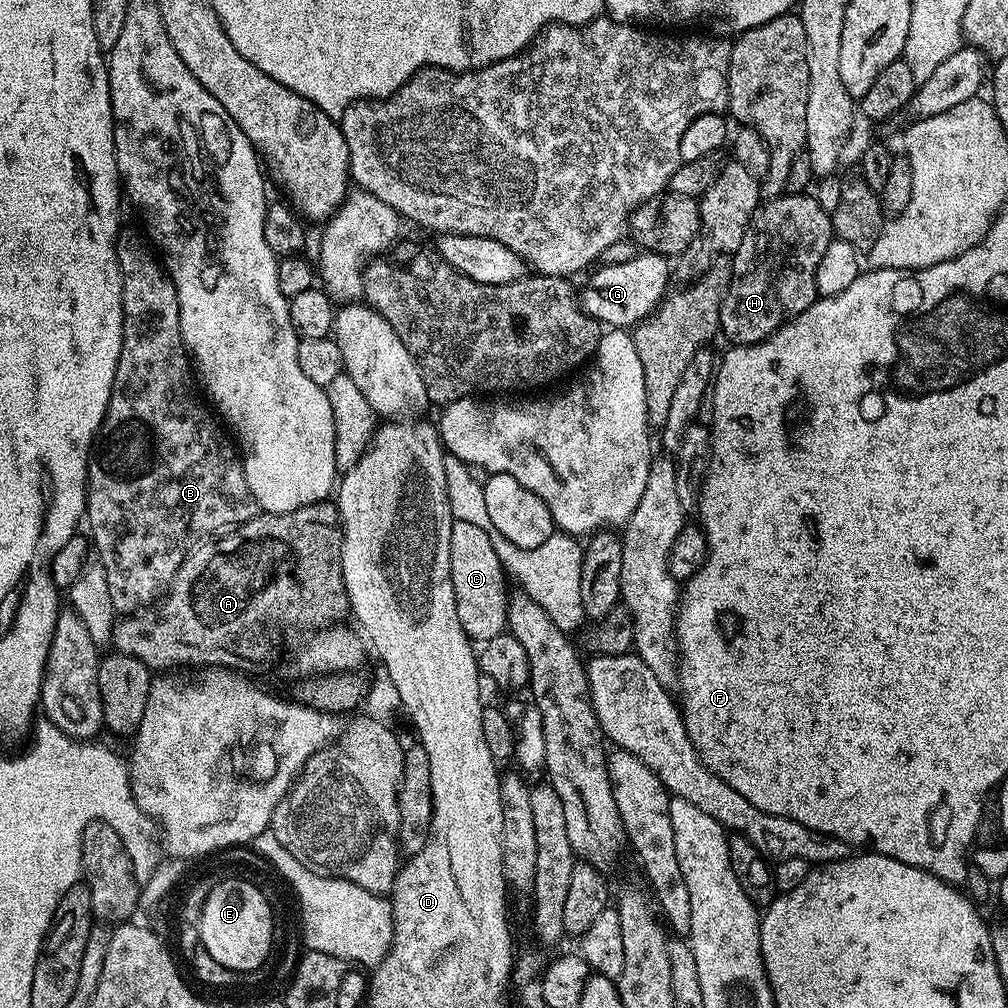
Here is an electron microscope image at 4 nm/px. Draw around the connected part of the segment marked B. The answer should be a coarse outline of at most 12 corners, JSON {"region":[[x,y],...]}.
{"region":[[118,237],[124,341],[86,528],[117,614],[258,514],[178,294]]}

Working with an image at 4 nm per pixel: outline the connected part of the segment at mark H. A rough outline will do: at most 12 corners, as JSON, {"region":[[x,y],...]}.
{"region":[[812,194],[761,203],[720,332],[769,340],[818,299],[834,239]]}

